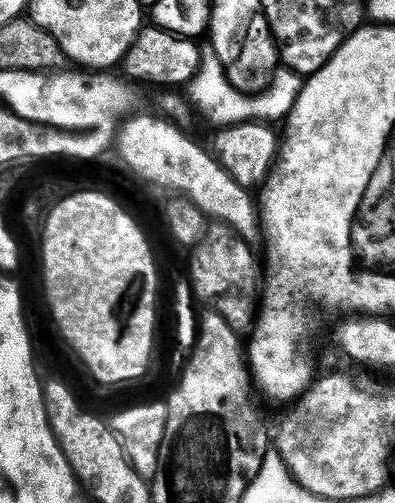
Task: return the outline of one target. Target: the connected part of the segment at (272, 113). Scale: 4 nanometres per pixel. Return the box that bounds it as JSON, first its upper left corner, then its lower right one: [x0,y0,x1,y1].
[190,44,303,127]

